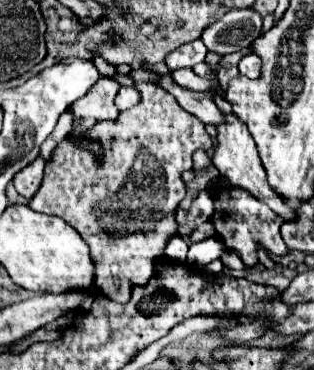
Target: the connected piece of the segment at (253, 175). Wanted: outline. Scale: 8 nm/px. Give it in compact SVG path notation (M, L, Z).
M223 113L223 123L217 125L217 147L215 147L211 161L219 169L219 173L225 179L229 179L229 183L235 183L235 185L251 191L251 195L255 199L267 203L275 213L287 215L287 221L295 219L295 213L287 211L287 205L279 199L279 195L275 195L275 191L271 191L271 187L267 187L267 175L263 173L263 165L259 163L255 143L247 131L247 125L235 113Z

